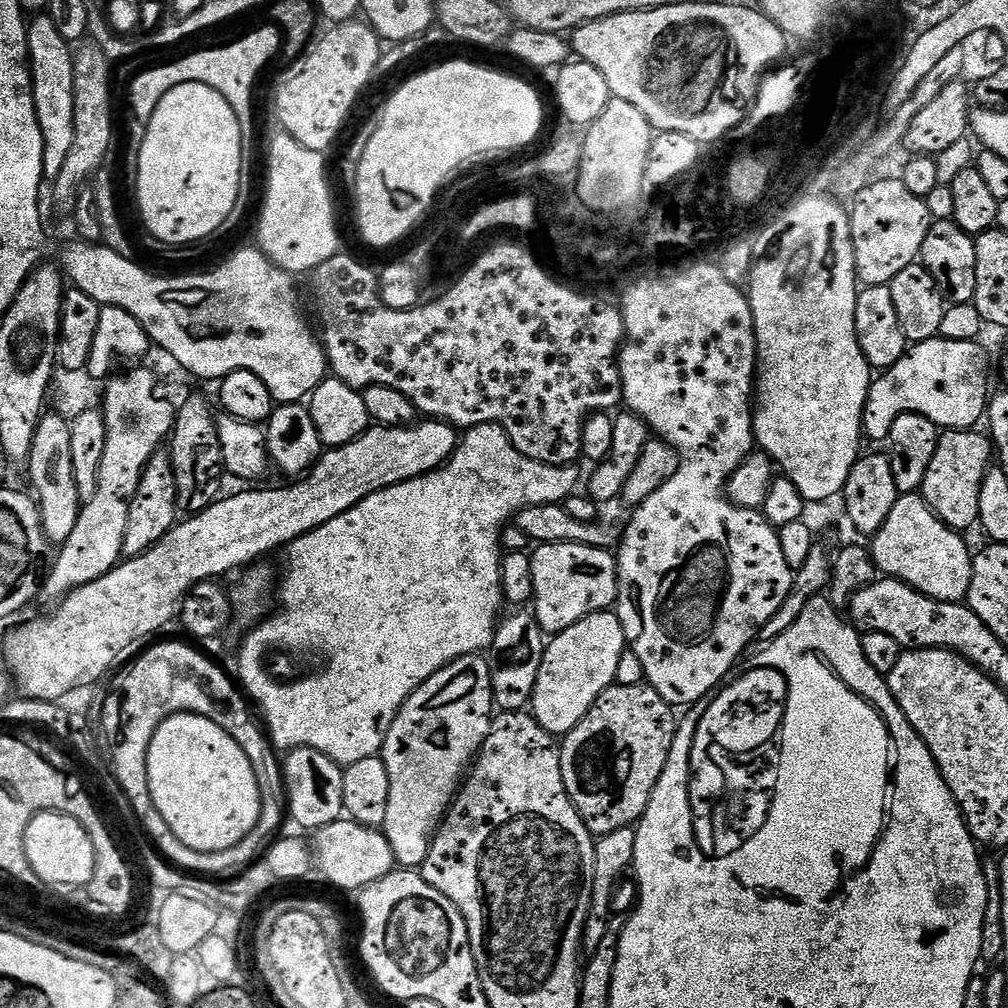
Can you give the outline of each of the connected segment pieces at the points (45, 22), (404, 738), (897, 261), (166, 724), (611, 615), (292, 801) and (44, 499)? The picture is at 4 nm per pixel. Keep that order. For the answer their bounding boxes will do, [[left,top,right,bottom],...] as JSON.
[[28,14,75,182],[382,654,493,870],[850,178,934,286],[148,712,262,850],[530,610,626,738],[282,748,345,830],[27,410,82,542]]

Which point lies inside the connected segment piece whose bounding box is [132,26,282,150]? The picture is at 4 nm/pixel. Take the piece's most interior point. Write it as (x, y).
(233, 71)

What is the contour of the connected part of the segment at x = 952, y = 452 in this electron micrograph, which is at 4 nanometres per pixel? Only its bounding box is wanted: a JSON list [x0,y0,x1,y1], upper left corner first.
[922,430,994,530]

